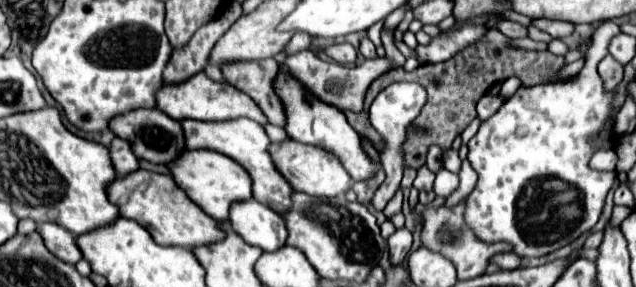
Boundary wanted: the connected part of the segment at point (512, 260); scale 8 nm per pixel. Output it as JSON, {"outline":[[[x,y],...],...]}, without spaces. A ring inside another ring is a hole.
{"outline":[[[504,252],[504,254],[496,254],[492,260],[492,264],[498,264],[502,270],[514,270],[520,266],[520,258],[512,252]]]}

